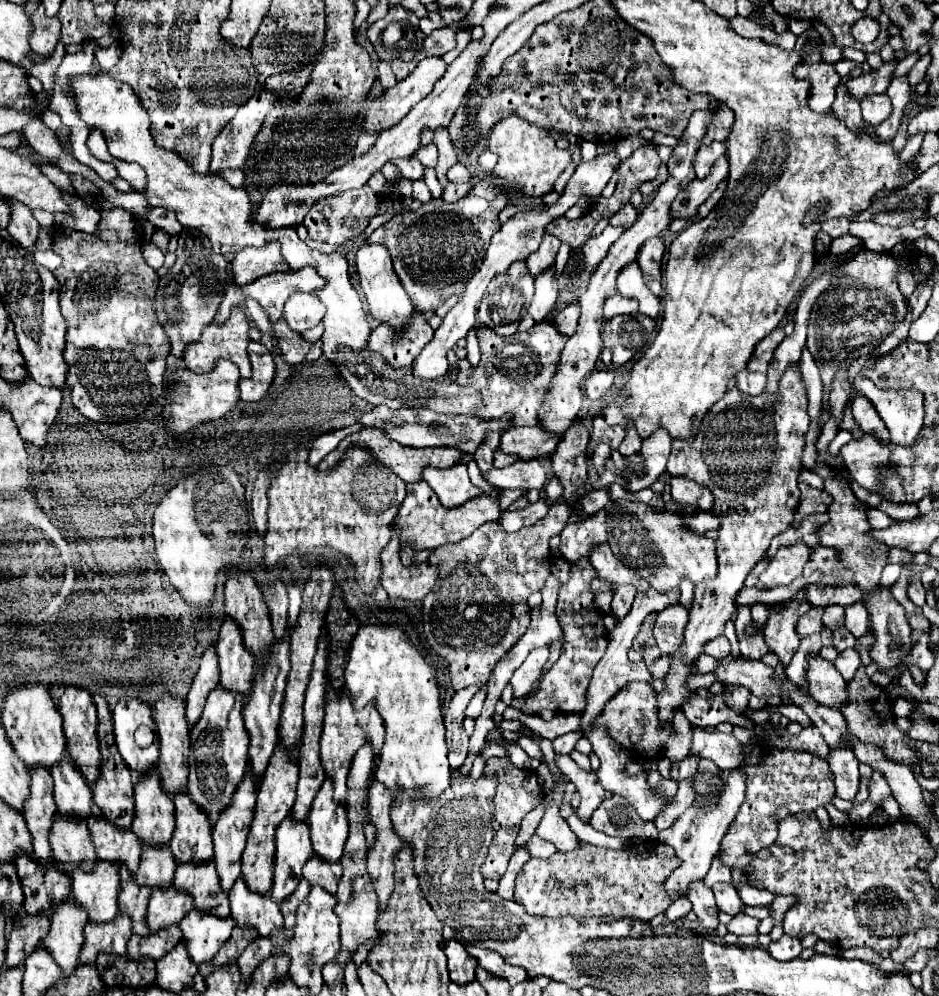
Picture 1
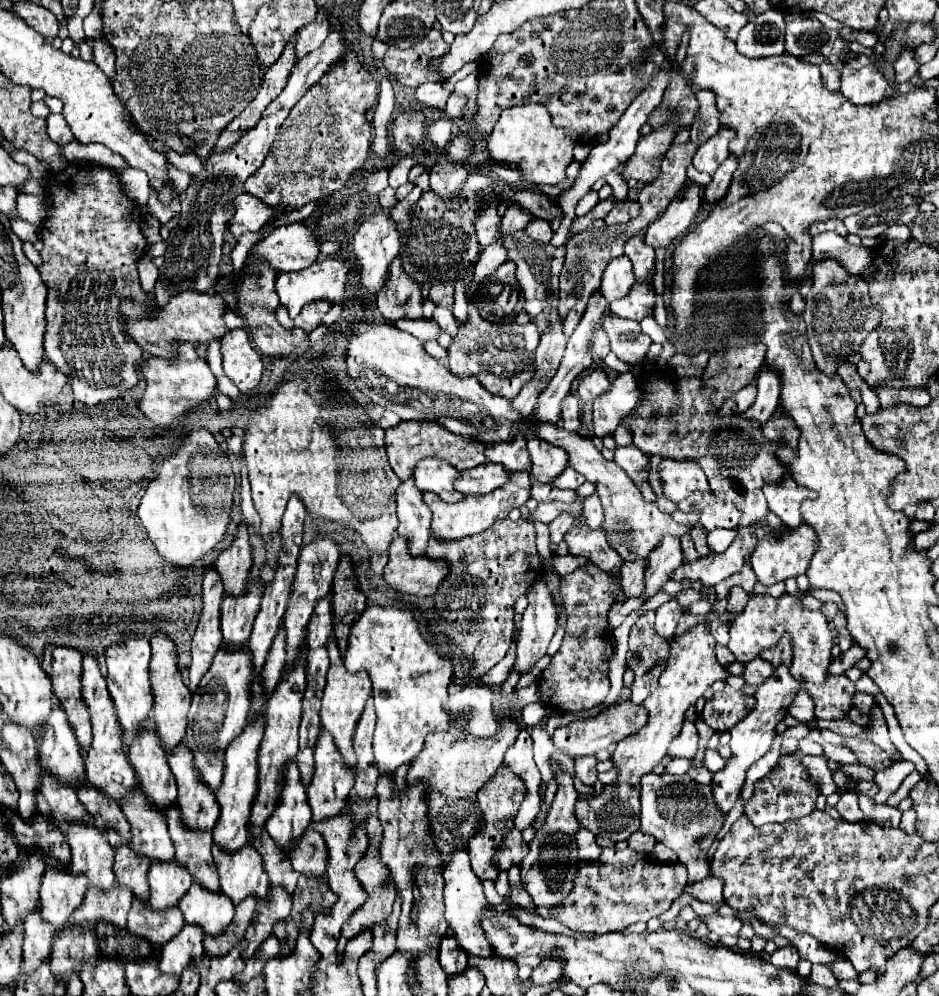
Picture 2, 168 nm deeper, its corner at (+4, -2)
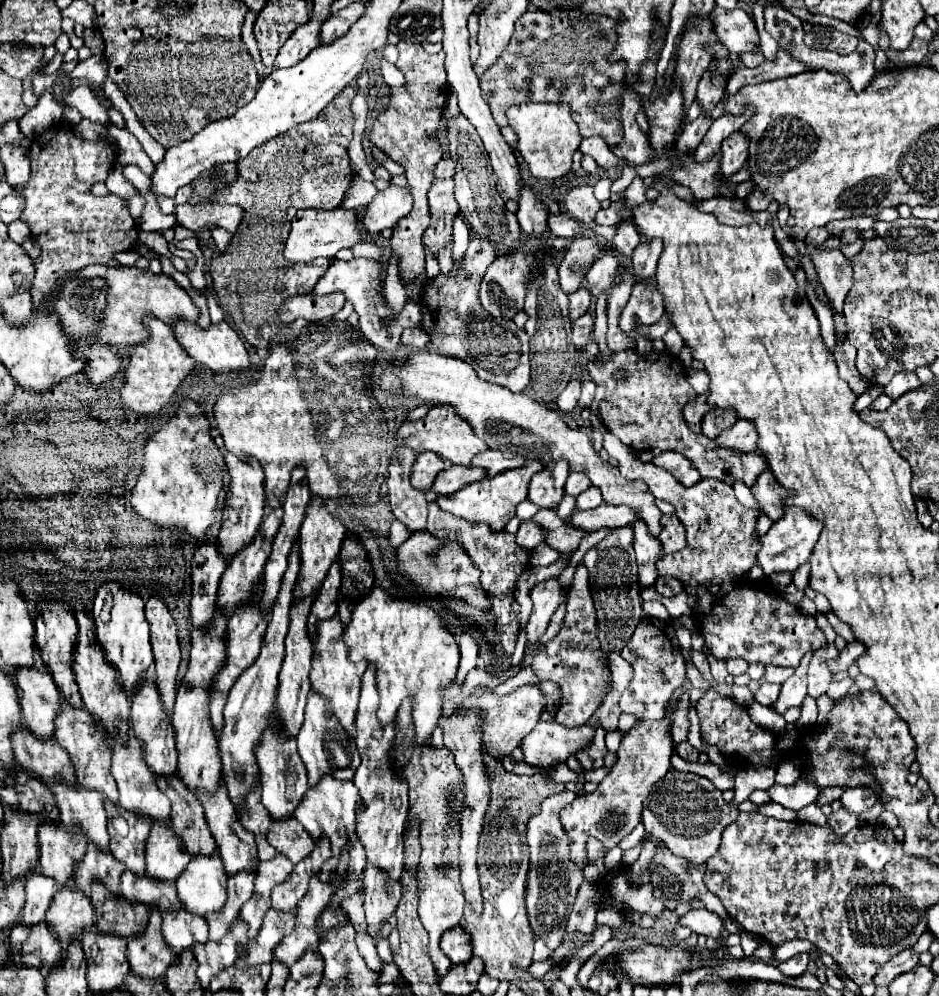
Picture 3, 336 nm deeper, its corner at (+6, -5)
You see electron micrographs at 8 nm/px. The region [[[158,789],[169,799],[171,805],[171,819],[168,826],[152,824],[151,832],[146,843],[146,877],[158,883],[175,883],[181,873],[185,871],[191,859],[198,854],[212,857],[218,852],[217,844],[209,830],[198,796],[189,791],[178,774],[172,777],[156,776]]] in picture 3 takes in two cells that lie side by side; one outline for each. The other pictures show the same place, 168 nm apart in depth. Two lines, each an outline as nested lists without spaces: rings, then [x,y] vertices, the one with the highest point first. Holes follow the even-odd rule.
[[[178,774],[172,777],[156,776],[158,789],[171,805],[170,828],[181,839],[190,857],[202,854],[212,857],[218,852],[217,844],[209,830],[198,796],[189,791]]]
[[[152,824],[146,843],[146,877],[158,883],[175,883],[192,857],[170,826]]]

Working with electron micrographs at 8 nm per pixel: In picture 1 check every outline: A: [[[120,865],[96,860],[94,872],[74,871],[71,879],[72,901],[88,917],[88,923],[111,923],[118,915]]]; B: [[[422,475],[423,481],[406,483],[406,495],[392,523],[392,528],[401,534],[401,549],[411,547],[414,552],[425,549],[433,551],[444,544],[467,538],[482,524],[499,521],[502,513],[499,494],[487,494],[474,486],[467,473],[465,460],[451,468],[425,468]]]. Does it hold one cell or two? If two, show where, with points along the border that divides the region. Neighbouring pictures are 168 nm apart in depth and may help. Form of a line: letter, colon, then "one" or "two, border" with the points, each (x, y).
A: one
B: two, border (423, 481), (429, 486), (444, 507), (455, 507), (483, 493)

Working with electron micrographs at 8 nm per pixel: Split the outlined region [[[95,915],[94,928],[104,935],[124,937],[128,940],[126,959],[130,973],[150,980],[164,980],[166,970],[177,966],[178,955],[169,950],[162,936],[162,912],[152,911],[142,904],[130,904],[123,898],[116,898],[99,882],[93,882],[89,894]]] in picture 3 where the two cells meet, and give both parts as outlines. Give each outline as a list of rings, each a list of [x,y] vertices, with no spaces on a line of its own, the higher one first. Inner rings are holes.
[[[99,882],[91,885],[89,898],[94,909],[94,928],[99,933],[126,940],[145,933],[151,912],[145,905],[130,904],[123,898],[116,898]]]
[[[153,909],[145,933],[128,940],[126,959],[136,977],[164,980],[166,970],[178,964],[178,955],[163,940],[162,914]]]

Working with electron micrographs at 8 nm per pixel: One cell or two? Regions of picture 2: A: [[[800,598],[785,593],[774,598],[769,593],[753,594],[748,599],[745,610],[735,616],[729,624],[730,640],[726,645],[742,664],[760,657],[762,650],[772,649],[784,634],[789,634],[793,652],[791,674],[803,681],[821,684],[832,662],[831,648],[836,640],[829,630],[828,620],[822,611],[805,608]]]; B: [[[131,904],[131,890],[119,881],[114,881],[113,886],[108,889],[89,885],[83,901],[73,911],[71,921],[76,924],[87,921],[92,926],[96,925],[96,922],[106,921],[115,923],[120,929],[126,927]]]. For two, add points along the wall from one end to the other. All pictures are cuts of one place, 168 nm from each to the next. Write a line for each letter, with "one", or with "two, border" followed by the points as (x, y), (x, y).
A: one
B: one

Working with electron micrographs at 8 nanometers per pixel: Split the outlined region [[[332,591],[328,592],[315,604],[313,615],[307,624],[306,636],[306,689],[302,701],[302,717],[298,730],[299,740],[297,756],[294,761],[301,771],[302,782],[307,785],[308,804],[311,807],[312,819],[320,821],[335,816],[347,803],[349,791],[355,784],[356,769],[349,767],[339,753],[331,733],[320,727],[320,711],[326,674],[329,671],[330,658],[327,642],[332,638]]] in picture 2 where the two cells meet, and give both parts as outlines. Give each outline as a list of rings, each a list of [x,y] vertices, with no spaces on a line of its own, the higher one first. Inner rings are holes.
[[[332,591],[328,592],[323,598],[315,604],[313,615],[307,624],[306,636],[306,689],[302,701],[302,717],[298,730],[299,740],[297,756],[294,761],[301,771],[302,782],[308,785],[312,778],[312,767],[314,765],[313,749],[316,743],[317,735],[322,727],[320,727],[320,711],[323,690],[326,683],[326,674],[329,671],[330,658],[327,651],[327,642],[332,638]]]
[[[321,729],[317,735],[312,753],[314,765],[311,782],[307,785],[307,797],[312,811],[312,819],[320,821],[335,816],[349,803],[349,791],[355,784],[356,769],[346,764],[331,733],[327,733],[324,729]]]

